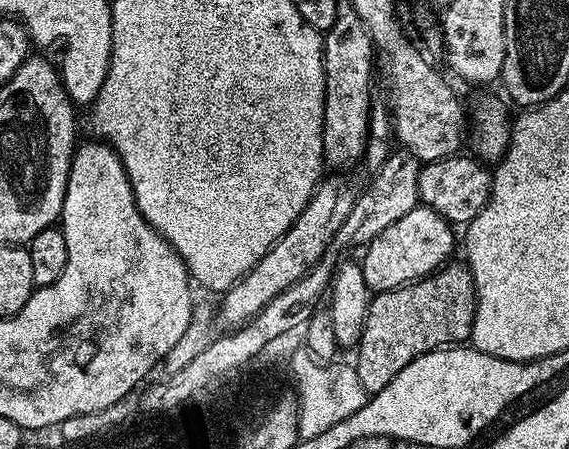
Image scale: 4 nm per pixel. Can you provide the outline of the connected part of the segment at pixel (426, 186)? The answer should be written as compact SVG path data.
M463 156L428 161L420 168L417 179L419 201L427 208L437 211L455 227L467 226L483 210L485 203L489 203L491 194L492 170L486 169L488 166L474 156Z

